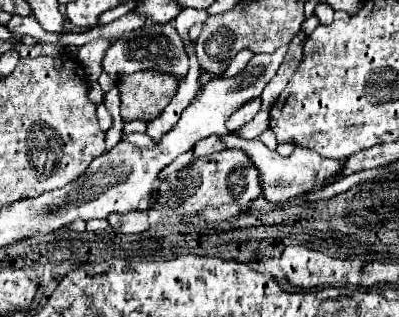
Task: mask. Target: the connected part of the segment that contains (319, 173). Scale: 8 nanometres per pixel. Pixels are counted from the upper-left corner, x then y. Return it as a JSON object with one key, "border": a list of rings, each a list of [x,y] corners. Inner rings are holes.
{"border":[[[263,132],[259,136],[259,140],[245,140],[237,134],[227,134],[227,136],[209,136],[201,142],[195,144],[195,156],[207,156],[207,154],[213,154],[213,152],[221,152],[225,148],[237,148],[237,150],[243,150],[249,160],[253,162],[253,166],[259,170],[259,182],[261,182],[261,190],[263,190],[263,196],[265,200],[273,202],[273,204],[279,204],[279,202],[287,202],[291,198],[297,198],[297,196],[303,196],[311,190],[317,190],[329,182],[333,182],[333,178],[343,170],[345,162],[347,160],[333,160],[333,158],[321,158],[317,156],[315,152],[309,152],[307,148],[297,148],[289,158],[283,158],[279,156],[277,152],[271,152],[277,148],[277,140],[273,136],[273,132]]]}

